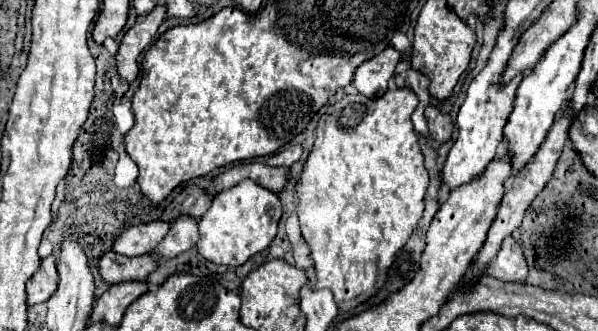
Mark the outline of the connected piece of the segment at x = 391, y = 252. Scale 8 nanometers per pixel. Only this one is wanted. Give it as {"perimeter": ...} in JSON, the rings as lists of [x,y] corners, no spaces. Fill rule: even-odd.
{"perimeter":[[[394,88],[372,100],[362,94],[348,94],[328,106],[316,126],[316,142],[296,184],[296,212],[314,258],[314,288],[332,290],[340,312],[350,312],[378,294],[386,282],[388,268],[394,264],[396,252],[408,242],[424,212],[428,172],[422,162],[418,136],[410,122],[414,108],[416,94],[410,94],[410,90]]]}

